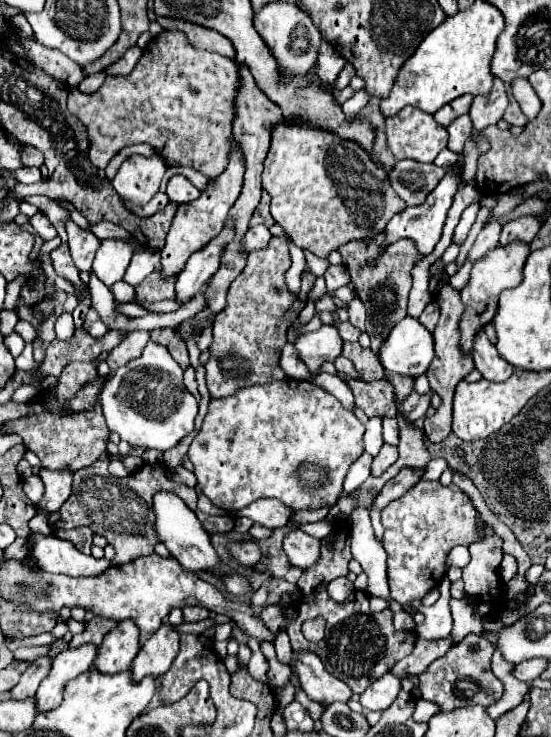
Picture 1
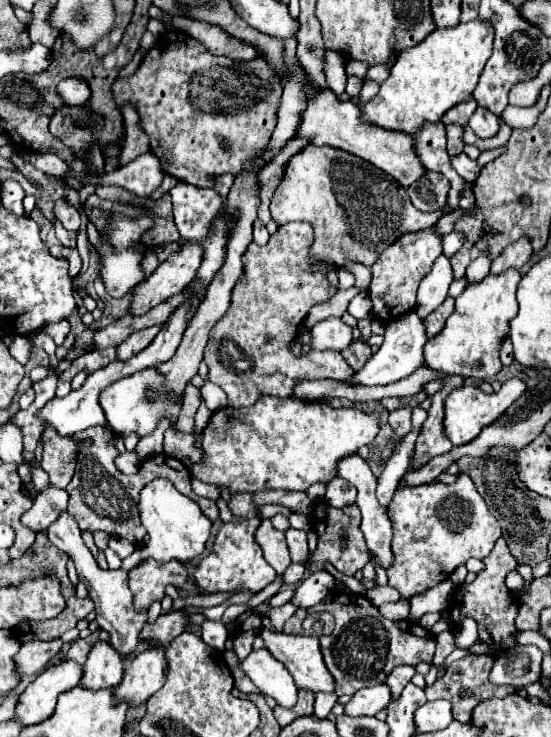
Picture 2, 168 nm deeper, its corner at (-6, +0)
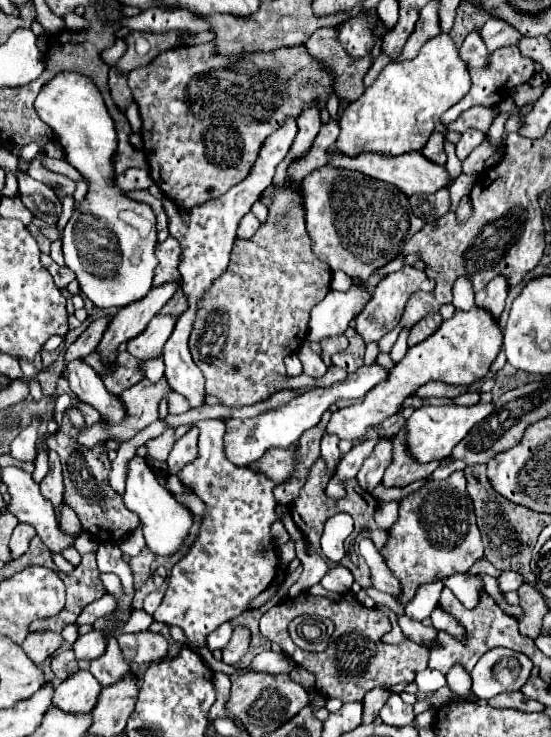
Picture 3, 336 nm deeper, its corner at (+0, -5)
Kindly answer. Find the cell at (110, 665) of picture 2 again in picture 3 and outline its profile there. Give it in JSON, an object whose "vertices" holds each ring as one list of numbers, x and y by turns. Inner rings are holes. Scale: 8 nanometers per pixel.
{"vertices":[[87,670,73,674,53,692,53,706,69,714,89,714,101,692,99,682]]}

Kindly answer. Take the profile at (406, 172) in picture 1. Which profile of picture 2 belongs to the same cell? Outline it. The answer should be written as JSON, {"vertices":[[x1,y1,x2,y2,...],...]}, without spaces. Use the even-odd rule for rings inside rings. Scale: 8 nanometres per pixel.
{"vertices":[[425,171,411,187,407,187,411,203,425,213,439,211,447,203,447,191,449,181,445,181,445,177,435,171]]}

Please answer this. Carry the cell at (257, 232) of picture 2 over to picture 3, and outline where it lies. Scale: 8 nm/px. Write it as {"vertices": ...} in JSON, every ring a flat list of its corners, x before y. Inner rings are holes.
{"vertices":[[249,212,241,218,241,224,237,228,237,238,251,238,251,234,255,234,257,228,259,228,259,220,255,218,253,212]]}

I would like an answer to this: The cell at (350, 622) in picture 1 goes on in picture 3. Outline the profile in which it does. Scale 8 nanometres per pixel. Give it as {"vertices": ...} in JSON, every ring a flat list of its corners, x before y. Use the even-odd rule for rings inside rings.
{"vertices":[[307,592,299,594,297,598,287,598,285,602,265,612,261,618,261,634,271,642,279,644,297,666,303,666,315,676,317,694,325,698,339,698,343,702,361,702,363,696,373,688,391,688,395,684,413,682,415,674,427,668,429,650,425,646,413,644,409,640,403,640,401,644,385,644,383,636,387,632,391,632,391,622,383,610,367,610,355,600,333,602,329,598,311,596],[303,614,321,614,335,622,335,632,325,652,313,654,293,644,287,632,287,624]]}

